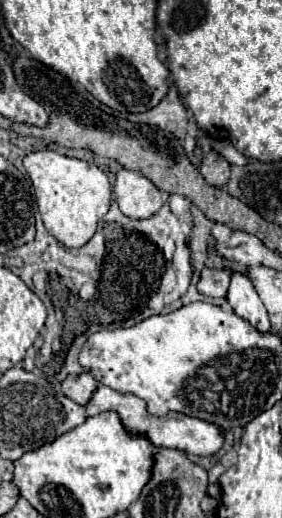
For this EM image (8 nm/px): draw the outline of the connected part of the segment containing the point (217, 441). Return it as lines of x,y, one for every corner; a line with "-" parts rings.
100,384
94,390
90,402
84,404
84,410
86,410
86,416
96,416
106,410
118,412
118,416
122,418
122,424
126,426
126,432
142,434
156,448
174,448
174,450
184,450
186,454
198,454
198,456
210,456
222,448
222,432
218,426
198,420
198,418
190,418
186,414
178,414
178,412
168,412
166,416
152,416
148,414
146,404
140,398
132,394
120,394
104,384

